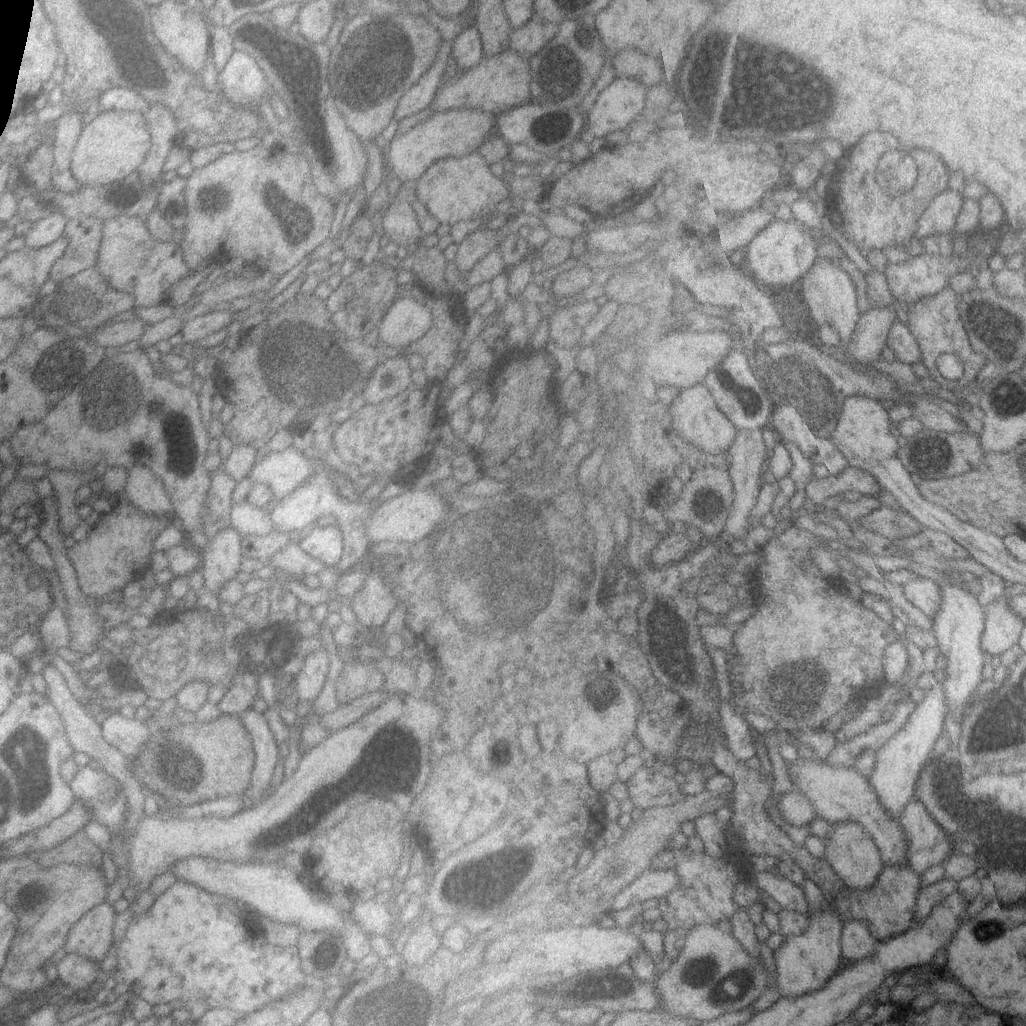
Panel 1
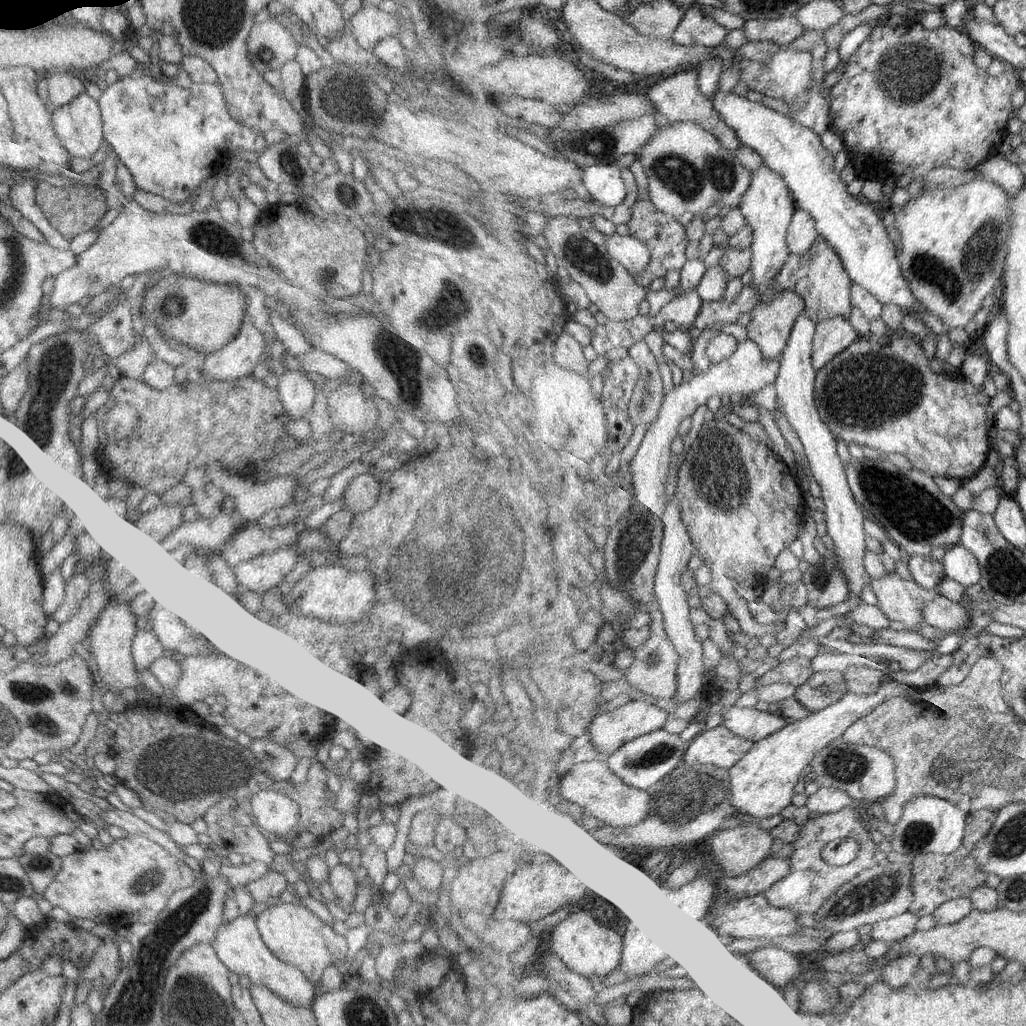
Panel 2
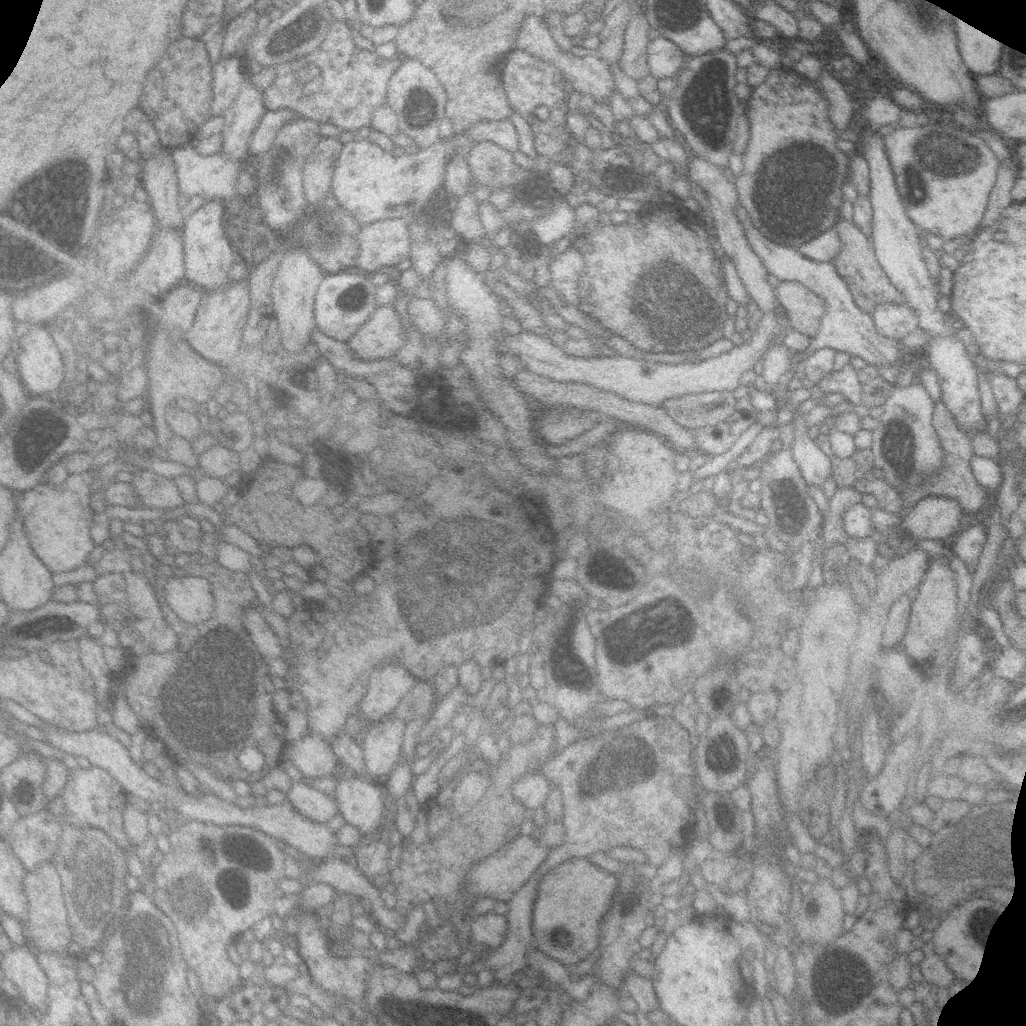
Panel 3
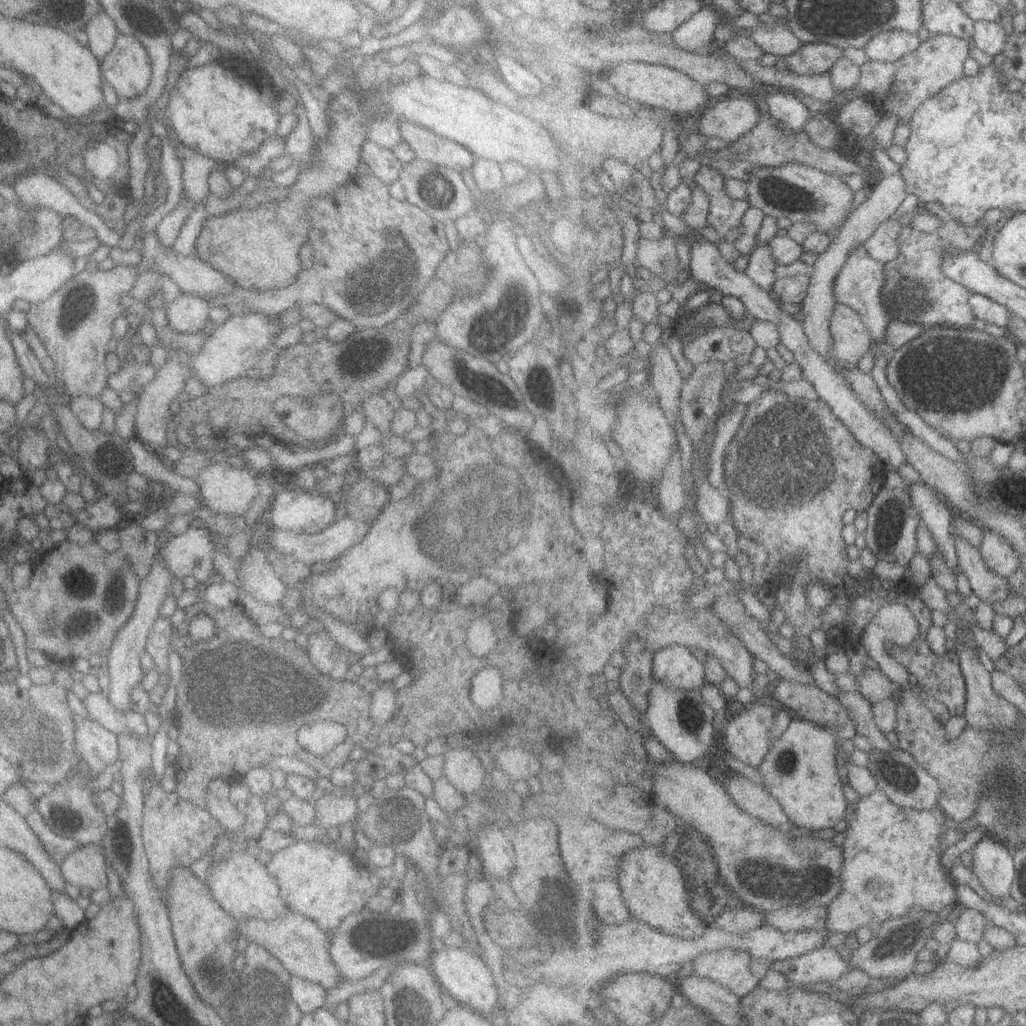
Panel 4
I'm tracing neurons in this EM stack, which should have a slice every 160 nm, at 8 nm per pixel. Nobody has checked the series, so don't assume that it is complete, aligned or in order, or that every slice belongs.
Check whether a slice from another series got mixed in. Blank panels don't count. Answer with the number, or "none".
none

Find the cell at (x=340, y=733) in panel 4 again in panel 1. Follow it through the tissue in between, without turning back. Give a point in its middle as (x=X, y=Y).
(x=403, y=320)

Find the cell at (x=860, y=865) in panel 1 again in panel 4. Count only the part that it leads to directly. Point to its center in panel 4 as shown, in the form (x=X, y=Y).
(x=852, y=337)

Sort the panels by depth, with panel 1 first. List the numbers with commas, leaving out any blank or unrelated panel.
1, 2, 3, 4

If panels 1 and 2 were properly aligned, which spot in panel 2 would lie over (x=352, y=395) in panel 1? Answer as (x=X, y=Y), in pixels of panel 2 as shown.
(x=241, y=755)

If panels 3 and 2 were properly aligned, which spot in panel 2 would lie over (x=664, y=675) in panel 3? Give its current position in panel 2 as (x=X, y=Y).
(x=404, y=277)

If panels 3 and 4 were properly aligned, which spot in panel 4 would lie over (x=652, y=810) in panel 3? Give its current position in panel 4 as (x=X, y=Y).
(x=363, y=229)

